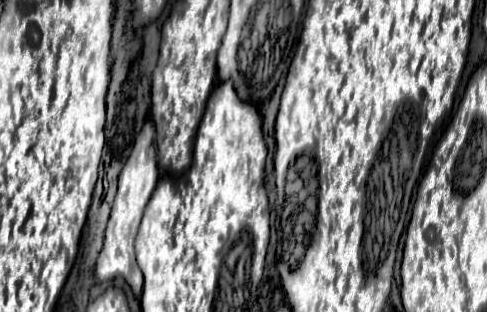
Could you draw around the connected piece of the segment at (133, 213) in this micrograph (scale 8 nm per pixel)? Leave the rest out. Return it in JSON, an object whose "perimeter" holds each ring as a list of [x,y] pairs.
{"perimeter":[[[146,120],[138,138],[134,140],[132,152],[130,152],[124,168],[120,170],[118,192],[116,192],[116,198],[112,204],[112,214],[110,214],[108,228],[106,228],[104,248],[96,262],[96,278],[100,282],[124,278],[136,296],[140,296],[140,292],[142,292],[142,272],[140,272],[140,268],[136,264],[136,256],[134,256],[134,238],[138,232],[138,224],[142,220],[144,206],[150,200],[150,196],[156,188],[156,182],[158,182],[158,152],[156,152],[154,136],[156,136],[154,124],[150,120]]]}

